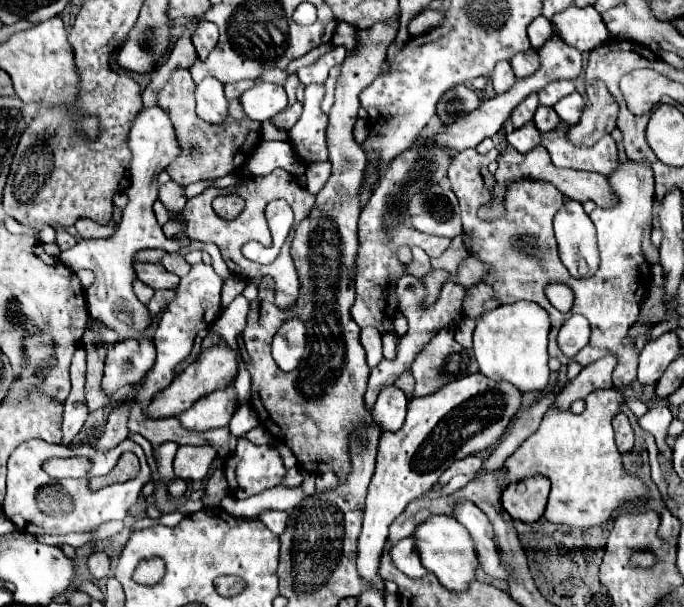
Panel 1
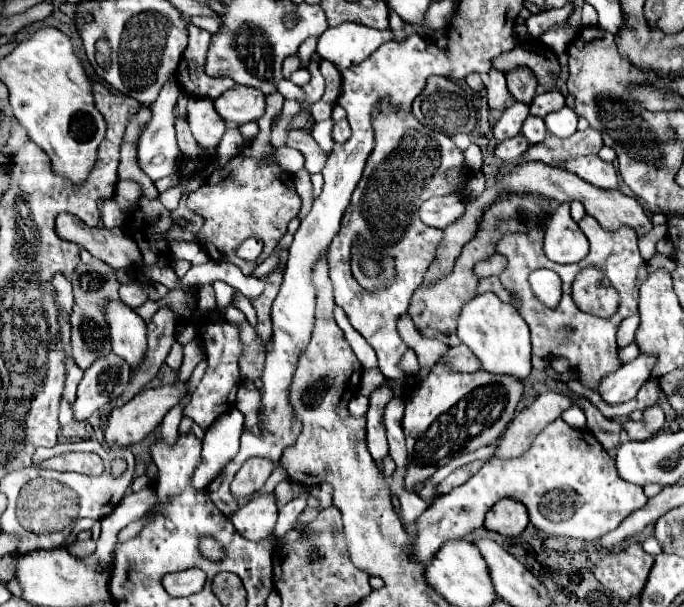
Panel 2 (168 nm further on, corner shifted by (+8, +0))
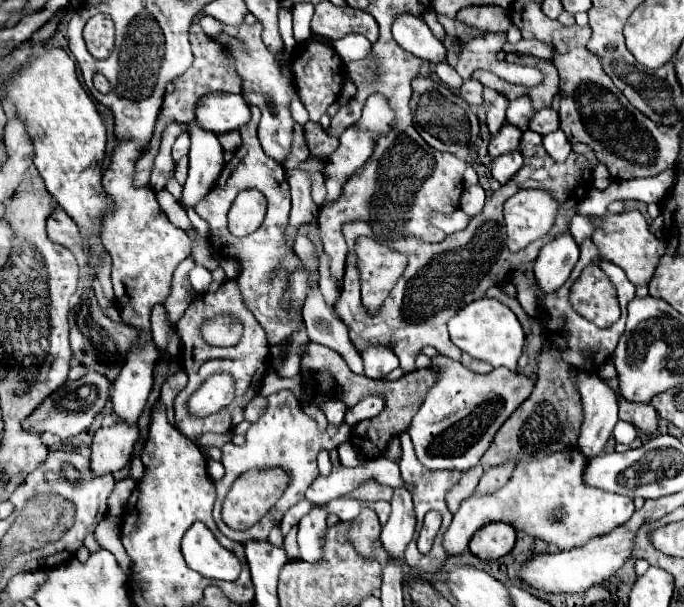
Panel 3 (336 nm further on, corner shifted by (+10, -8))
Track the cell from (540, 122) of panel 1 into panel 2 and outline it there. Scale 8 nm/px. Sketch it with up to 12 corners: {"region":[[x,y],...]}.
{"region":[[529,115],[521,133],[527,141],[539,143],[545,139],[547,127],[543,119]]}

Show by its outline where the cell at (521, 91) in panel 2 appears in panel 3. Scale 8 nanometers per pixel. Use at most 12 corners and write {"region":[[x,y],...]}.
{"region":[[529,97],[509,101],[507,123],[525,131],[533,115]]}

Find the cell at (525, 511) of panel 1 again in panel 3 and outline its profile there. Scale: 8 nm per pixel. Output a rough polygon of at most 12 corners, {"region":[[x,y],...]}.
{"region":[[489,523],[471,537],[469,551],[483,561],[505,557],[513,527]]}

